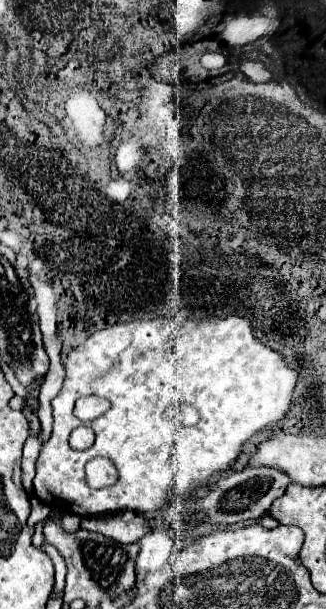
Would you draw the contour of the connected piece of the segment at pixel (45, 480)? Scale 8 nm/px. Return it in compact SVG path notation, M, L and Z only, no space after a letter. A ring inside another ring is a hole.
M229 315L225 319L203 321L133 321L95 331L87 341L75 347L65 361L65 381L61 393L51 401L53 433L37 457L33 493L49 509L81 517L115 511L157 511L175 495L173 485L179 469L187 469L193 485L207 485L241 455L247 439L251 439L259 429L283 419L291 407L295 381L297 373L273 349L255 339L251 323L245 317ZM85 395L101 395L109 399L111 409L95 421L79 421L73 415L73 403ZM79 425L91 427L95 433L95 443L87 451L73 451L69 447L69 435ZM93 457L107 457L115 463L119 481L113 487L99 491L91 491L87 487L83 467Z

